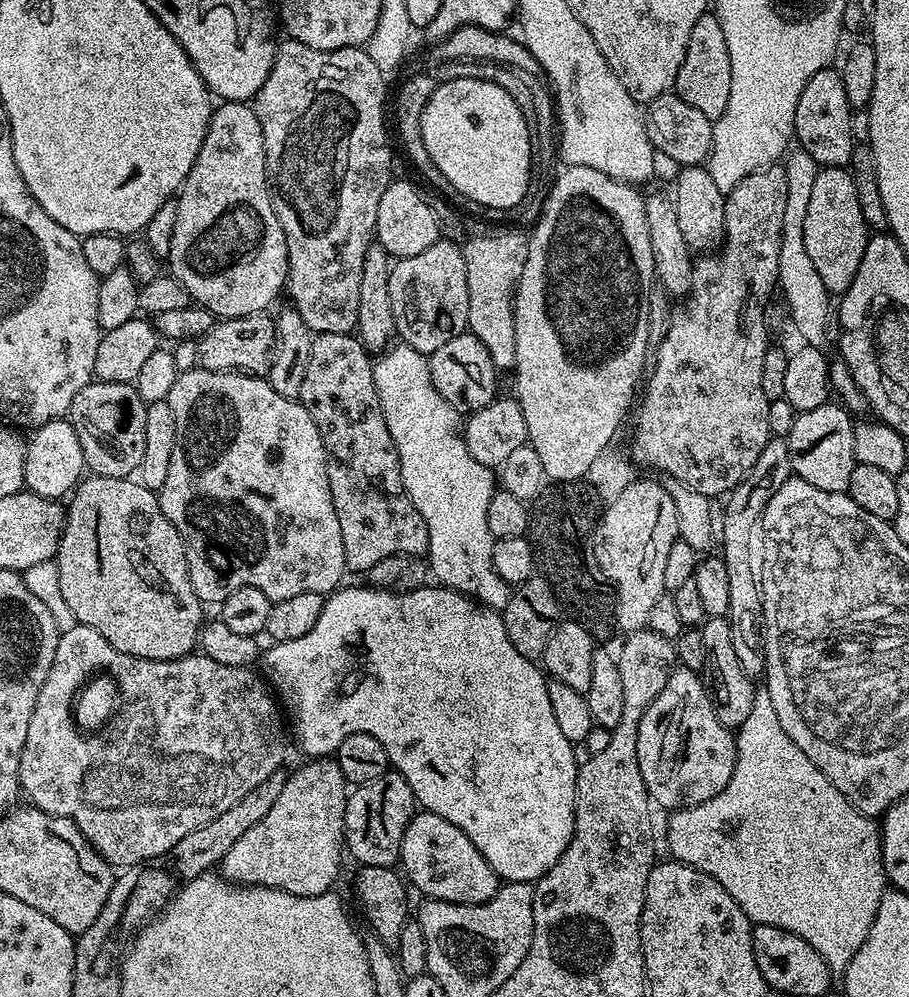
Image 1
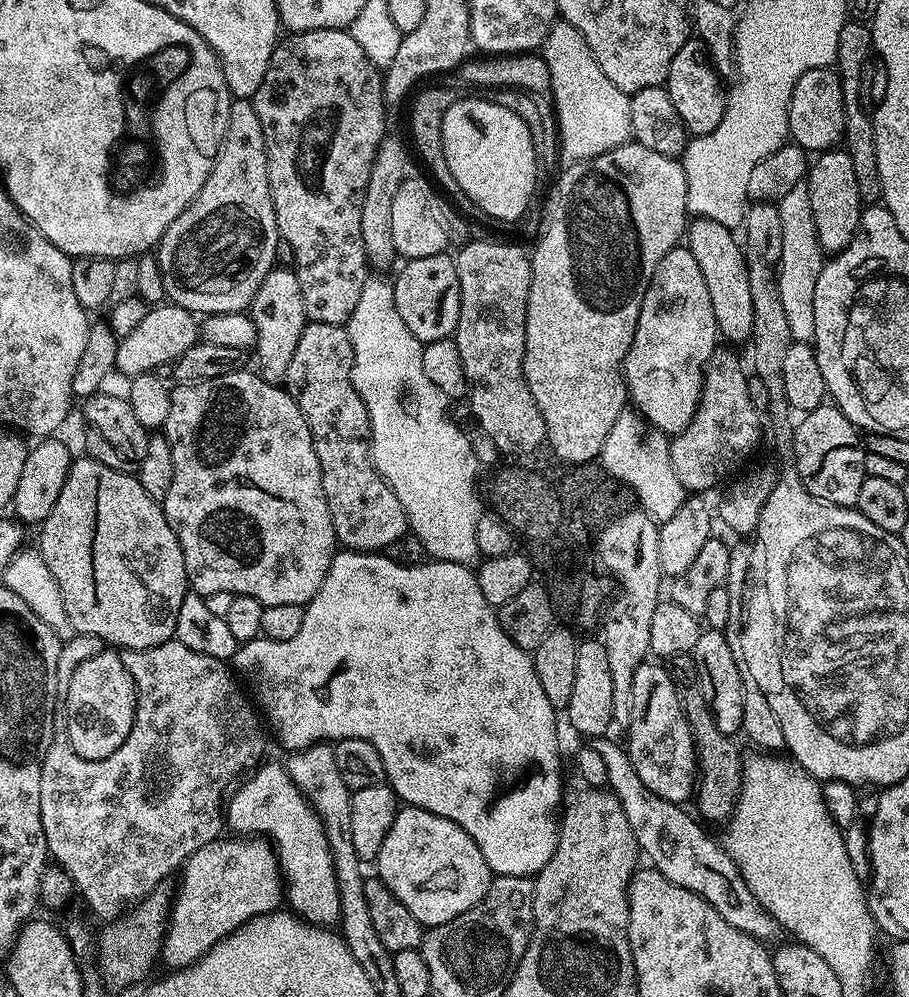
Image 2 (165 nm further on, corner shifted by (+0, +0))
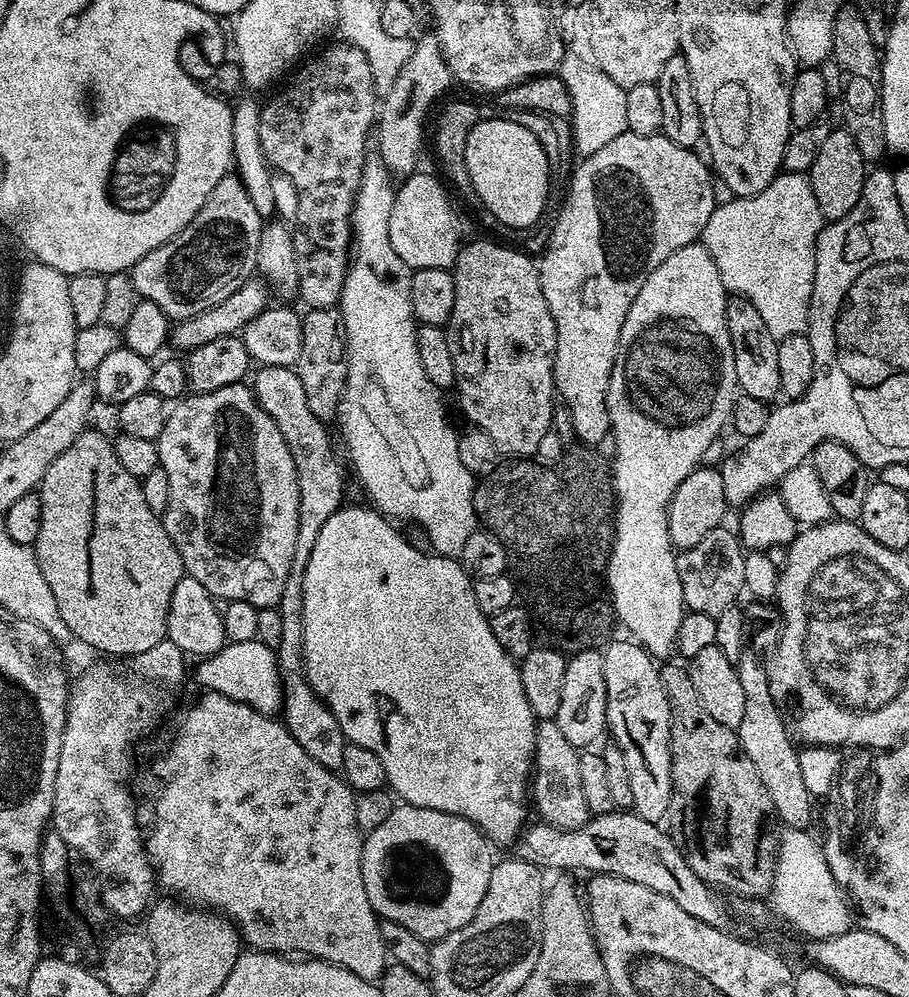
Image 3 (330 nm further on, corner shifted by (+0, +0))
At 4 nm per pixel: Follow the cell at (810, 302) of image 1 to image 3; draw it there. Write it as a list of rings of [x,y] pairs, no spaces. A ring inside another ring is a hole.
[[[781,171],[758,195],[717,203],[704,227],[702,243],[718,266],[725,289],[754,302],[770,334],[793,336],[808,330],[816,243],[825,223],[811,179],[802,172]]]

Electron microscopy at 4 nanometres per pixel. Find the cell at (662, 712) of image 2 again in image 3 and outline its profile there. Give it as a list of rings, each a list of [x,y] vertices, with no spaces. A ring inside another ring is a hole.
[[[618,644],[608,648],[608,661],[604,664],[606,668],[606,722],[608,723],[606,732],[611,743],[622,750],[622,758],[626,758],[626,770],[630,770],[630,790],[634,794],[632,808],[642,818],[663,821],[668,815],[668,803],[672,797],[672,755],[670,754],[670,706],[666,702],[666,690],[662,690],[662,678],[657,661],[644,648],[635,648],[632,644]]]

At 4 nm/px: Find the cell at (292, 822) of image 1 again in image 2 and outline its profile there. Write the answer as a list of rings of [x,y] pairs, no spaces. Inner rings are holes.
[[[217,838],[211,840],[206,846],[198,848],[196,852],[185,862],[180,876],[180,889],[177,887],[174,892],[172,907],[168,913],[168,927],[164,931],[164,941],[162,943],[162,960],[169,965],[169,969],[189,968],[194,961],[202,959],[219,940],[224,940],[234,930],[241,928],[247,920],[253,920],[259,916],[264,916],[268,912],[277,911],[281,907],[282,901],[286,896],[286,889],[280,871],[280,865],[276,859],[276,853],[270,847],[269,841],[264,838],[232,838],[236,840],[224,840],[225,838]]]

